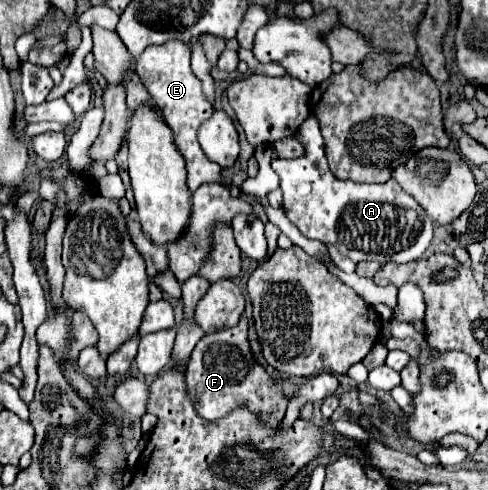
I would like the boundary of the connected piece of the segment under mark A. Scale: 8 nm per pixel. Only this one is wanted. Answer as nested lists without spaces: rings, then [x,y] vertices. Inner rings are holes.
[[[312,114],[295,136],[304,146],[304,156],[292,160],[274,158],[272,170],[280,176],[280,188],[284,192],[282,208],[288,220],[306,238],[336,246],[338,252],[352,262],[376,260],[386,264],[422,258],[432,240],[432,220],[418,202],[396,184],[396,180],[384,184],[338,180],[328,168],[324,140]]]

